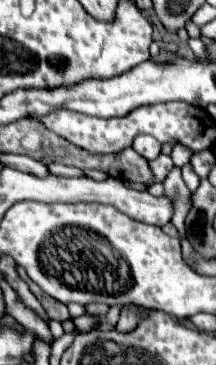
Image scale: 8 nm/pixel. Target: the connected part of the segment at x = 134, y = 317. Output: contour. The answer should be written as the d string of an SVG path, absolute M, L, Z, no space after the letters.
M127 304L123 306L121 314L119 314L119 322L115 326L117 332L131 332L137 328L137 324L141 320L145 320L151 312L143 312L143 308L135 308L135 304Z

